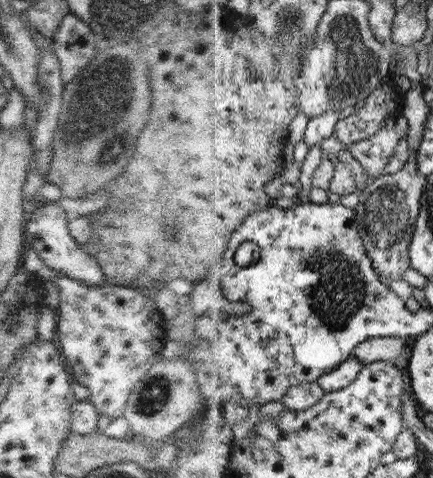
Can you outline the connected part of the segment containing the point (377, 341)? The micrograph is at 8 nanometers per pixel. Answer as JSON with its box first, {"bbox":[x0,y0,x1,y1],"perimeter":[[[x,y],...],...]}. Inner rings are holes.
{"bbox":[354,337,407,365],"perimeter":[[[375,337],[366,343],[360,344],[354,356],[366,365],[378,361],[395,361],[406,350],[407,339],[396,337]]]}

